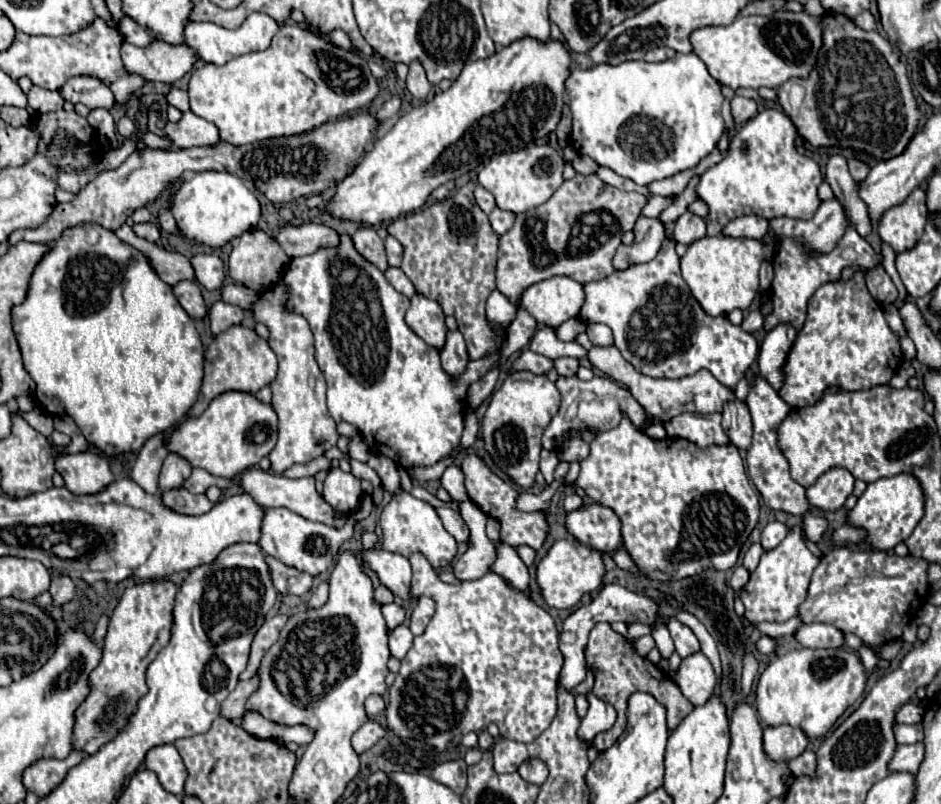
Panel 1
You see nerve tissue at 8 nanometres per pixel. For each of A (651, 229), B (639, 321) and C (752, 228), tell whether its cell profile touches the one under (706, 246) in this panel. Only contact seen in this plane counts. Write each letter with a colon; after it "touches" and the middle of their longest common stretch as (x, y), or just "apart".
A: apart
B: touches (694, 296)
C: touches (740, 237)

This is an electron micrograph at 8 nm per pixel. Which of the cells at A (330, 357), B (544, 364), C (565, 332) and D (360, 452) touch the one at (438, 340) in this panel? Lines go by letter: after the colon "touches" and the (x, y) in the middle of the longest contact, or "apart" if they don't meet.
A: touches (414, 331)
B: apart
C: apart
D: apart

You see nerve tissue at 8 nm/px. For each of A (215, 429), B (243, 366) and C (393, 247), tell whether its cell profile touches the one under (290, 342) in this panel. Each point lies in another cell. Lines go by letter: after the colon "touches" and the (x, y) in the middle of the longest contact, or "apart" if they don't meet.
A: touches (277, 427)
B: touches (276, 359)
C: apart

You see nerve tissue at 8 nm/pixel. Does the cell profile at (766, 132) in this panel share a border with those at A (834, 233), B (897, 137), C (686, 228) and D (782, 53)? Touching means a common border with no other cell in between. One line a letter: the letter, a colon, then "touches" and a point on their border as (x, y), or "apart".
A: touches (797, 218)
B: touches (790, 121)
C: touches (706, 226)
D: apart

